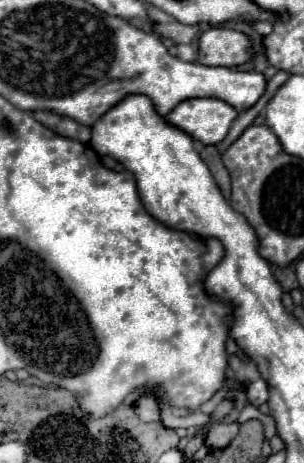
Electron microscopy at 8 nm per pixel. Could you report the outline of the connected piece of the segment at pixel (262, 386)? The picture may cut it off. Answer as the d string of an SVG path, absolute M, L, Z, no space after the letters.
M257 378L255 382L251 382L247 386L247 396L251 400L251 404L255 406L261 406L263 402L269 400L269 388L267 388L267 382L263 378Z

